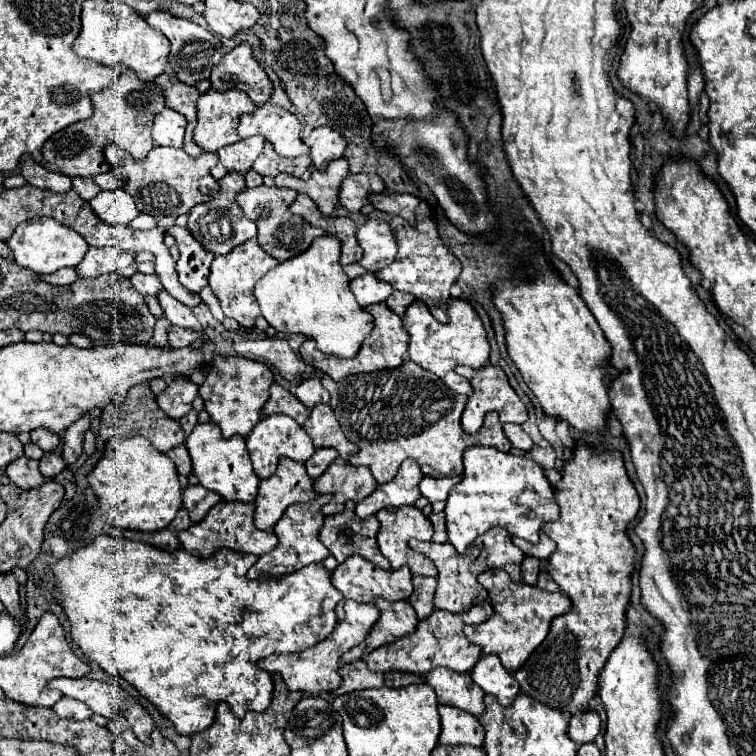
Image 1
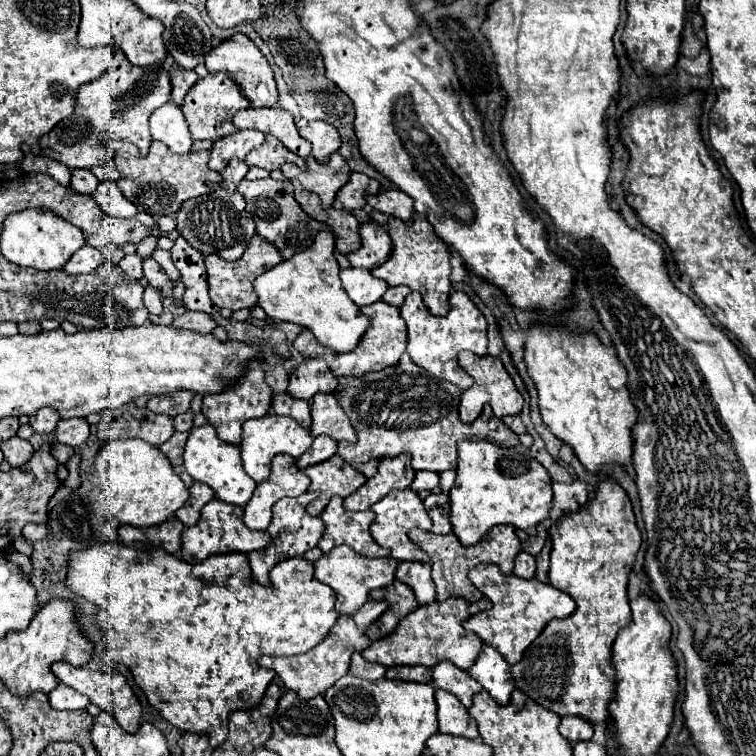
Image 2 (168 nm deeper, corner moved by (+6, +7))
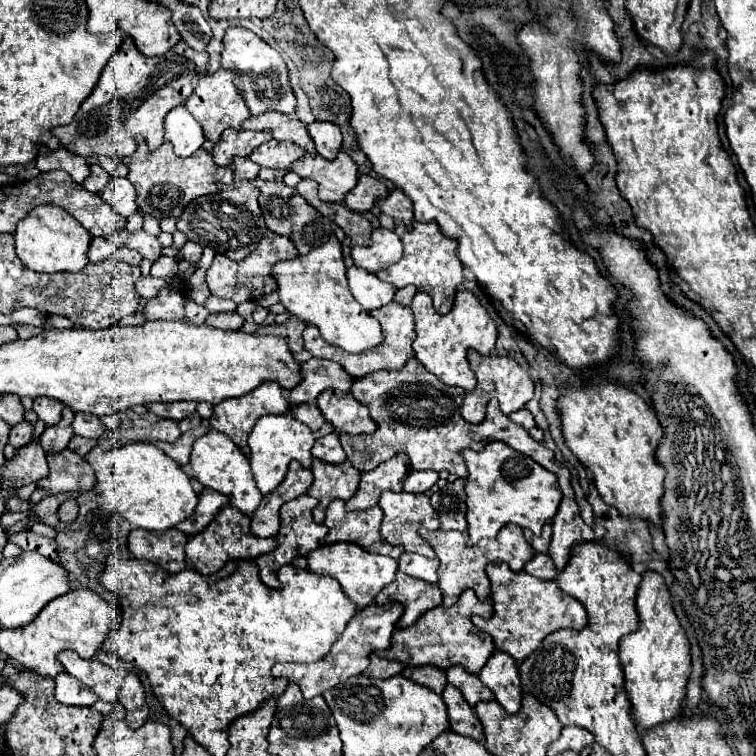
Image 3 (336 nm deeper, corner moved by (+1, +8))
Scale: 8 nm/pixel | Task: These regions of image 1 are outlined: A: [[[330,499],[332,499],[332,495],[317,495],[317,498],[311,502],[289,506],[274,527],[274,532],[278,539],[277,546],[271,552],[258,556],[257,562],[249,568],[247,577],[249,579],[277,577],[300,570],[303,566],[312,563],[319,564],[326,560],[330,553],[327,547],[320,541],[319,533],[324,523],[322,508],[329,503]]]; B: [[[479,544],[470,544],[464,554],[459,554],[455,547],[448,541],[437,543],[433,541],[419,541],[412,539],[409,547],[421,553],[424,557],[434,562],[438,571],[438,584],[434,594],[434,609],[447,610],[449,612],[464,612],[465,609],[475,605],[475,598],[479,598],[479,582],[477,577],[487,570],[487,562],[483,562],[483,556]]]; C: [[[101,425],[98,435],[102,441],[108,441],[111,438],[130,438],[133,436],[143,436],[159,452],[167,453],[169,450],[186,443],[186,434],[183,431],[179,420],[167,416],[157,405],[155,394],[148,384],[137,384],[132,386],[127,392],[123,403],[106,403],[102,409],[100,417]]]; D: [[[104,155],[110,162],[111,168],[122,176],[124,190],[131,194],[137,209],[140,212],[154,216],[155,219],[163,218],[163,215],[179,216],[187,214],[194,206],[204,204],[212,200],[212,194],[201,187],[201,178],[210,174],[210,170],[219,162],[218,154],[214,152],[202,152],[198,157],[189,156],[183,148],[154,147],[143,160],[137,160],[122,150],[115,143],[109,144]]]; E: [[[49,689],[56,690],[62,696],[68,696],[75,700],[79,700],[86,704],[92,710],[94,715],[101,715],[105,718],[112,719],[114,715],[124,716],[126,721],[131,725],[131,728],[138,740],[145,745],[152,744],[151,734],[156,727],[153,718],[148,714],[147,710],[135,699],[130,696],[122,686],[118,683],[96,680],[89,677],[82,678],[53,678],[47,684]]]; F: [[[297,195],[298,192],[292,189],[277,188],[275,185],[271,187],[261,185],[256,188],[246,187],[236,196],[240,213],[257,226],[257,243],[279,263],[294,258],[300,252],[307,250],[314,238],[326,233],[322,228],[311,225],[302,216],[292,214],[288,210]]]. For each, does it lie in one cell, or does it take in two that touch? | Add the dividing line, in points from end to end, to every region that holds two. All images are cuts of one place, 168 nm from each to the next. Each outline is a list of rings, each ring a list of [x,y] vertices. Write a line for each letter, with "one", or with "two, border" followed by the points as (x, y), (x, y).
A: one
B: one
C: one
D: one
E: one
F: one

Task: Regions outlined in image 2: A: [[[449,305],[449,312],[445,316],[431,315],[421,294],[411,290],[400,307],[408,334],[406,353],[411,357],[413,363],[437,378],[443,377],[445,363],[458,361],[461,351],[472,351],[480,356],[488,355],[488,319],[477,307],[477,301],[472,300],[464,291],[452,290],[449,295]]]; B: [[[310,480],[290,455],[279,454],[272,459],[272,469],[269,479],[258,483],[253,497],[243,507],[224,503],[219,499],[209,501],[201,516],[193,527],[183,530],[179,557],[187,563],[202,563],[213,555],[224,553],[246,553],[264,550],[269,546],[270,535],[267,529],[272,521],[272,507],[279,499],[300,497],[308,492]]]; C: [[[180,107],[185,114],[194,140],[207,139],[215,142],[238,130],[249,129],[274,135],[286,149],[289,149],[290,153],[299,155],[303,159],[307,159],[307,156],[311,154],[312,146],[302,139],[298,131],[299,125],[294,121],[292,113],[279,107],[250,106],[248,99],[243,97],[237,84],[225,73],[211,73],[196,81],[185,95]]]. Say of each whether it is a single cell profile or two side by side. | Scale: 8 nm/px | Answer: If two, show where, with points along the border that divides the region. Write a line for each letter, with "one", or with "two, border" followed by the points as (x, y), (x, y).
A: one
B: two, border (244, 508), (242, 521), (251, 529), (266, 530)
C: two, border (250, 106), (239, 110), (232, 117), (232, 123), (238, 129)

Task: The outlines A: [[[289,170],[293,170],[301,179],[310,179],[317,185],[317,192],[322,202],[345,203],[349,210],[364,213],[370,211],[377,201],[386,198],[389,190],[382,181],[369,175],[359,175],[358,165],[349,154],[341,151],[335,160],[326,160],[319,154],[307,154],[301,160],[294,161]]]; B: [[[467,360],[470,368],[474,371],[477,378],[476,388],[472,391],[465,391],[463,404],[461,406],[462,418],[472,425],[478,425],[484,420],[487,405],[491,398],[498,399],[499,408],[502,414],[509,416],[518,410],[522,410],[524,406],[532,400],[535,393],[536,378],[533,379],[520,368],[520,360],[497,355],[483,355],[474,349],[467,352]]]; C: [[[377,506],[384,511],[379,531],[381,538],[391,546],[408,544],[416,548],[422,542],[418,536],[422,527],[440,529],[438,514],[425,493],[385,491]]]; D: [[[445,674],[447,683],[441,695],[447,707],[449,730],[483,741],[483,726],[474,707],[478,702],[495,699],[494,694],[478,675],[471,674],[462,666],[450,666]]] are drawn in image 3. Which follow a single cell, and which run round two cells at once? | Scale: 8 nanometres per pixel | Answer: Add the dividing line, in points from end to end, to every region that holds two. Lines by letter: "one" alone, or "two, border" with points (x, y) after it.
A: two, border (359, 175), (353, 187), (342, 200), (343, 202)
B: one
C: one
D: two, border (446, 683), (451, 683), (473, 707)

